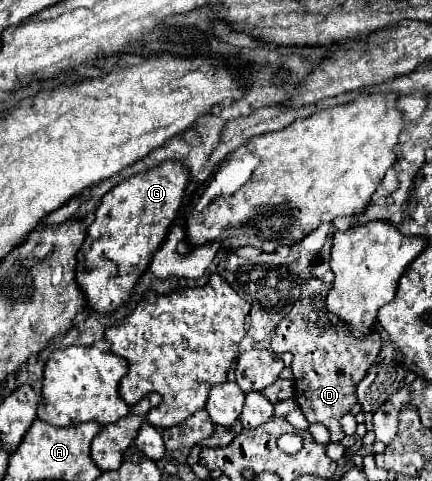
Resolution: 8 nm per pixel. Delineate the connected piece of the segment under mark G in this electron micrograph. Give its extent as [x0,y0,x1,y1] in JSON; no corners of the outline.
[76,161,190,313]

